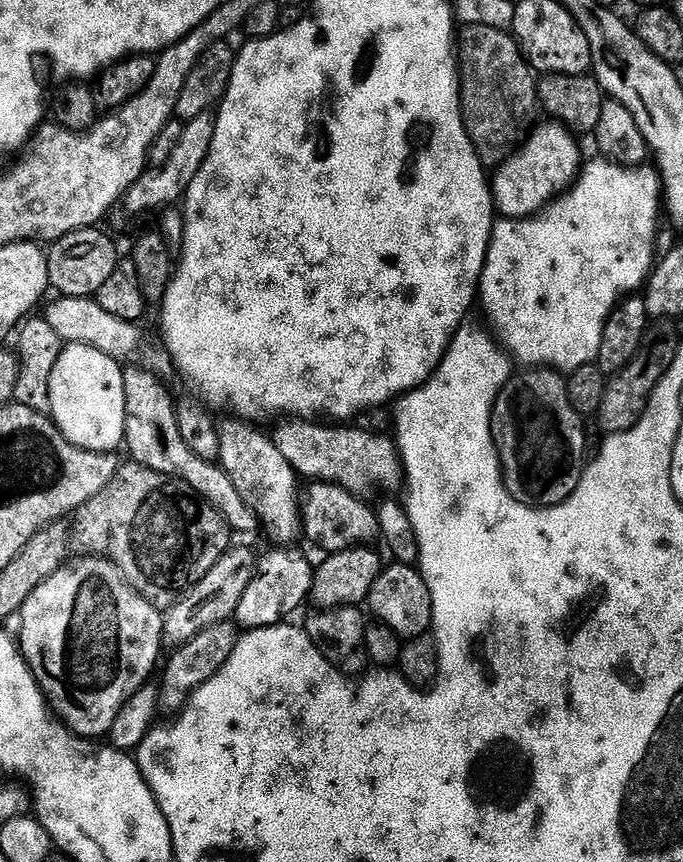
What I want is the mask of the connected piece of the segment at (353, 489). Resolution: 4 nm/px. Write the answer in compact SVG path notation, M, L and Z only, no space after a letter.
M294 418L271 433L272 441L299 477L314 482L337 484L352 494L366 496L374 484L392 484L400 478L402 461L395 441L356 426L336 424L320 426L318 422Z

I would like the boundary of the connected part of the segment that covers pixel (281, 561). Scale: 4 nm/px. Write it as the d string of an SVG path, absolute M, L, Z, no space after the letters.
M274 550L259 559L260 571L246 588L242 600L234 615L239 627L246 630L269 628L281 623L287 616L298 609L302 602L311 595L315 567L309 560L294 550Z

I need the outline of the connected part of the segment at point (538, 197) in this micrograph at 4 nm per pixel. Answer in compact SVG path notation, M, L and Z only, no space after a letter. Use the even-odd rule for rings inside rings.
M568 130L561 131L537 131L529 135L520 150L524 152L517 151L509 155L506 162L499 167L495 173L496 180L494 176L494 204L499 215L501 212L502 215L508 216L509 221L527 220L529 216L541 211L557 195L556 188L564 190L569 187L570 181L578 172L576 159L579 158L580 152L572 141L573 133Z

